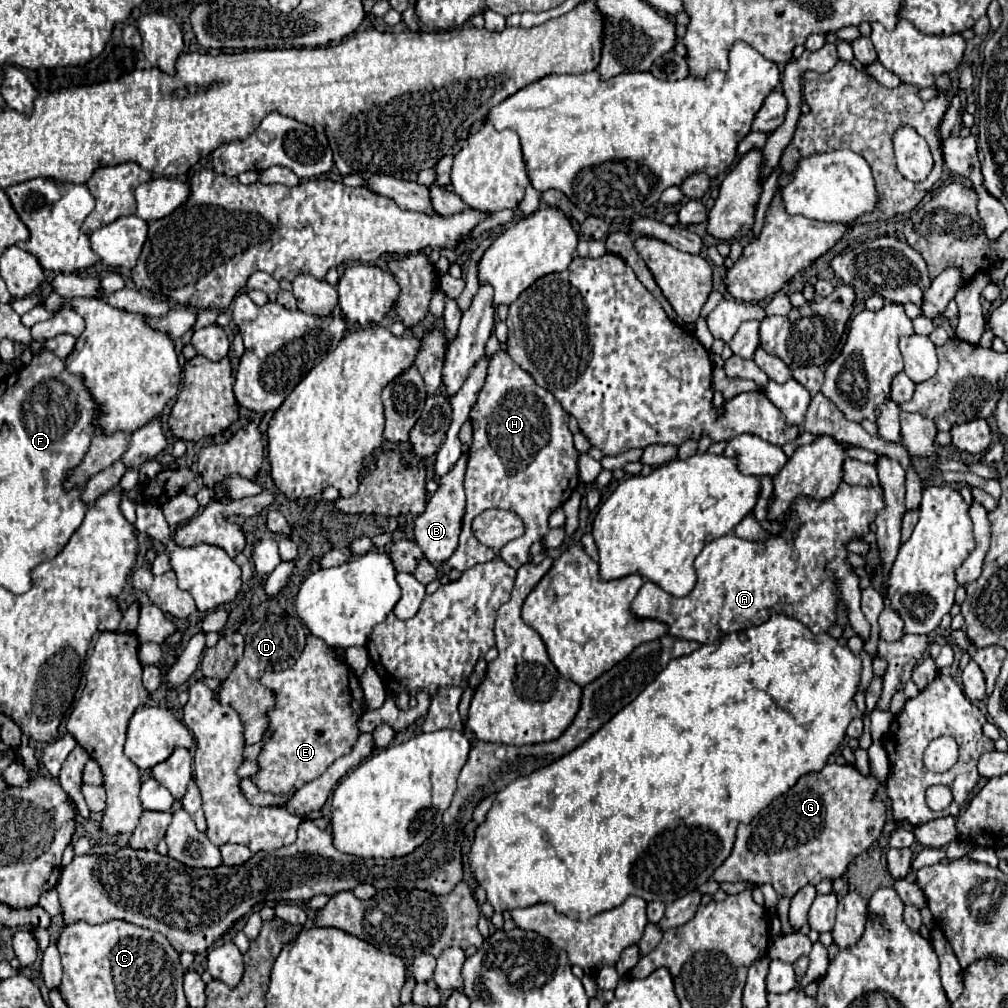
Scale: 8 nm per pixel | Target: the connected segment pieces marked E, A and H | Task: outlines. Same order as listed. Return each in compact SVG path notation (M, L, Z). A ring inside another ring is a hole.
M308 635L298 663L286 671L266 673L262 683L276 693L276 709L268 715L274 735L258 757L262 771L252 781L260 791L296 791L318 779L336 759L352 751L358 739L356 723L364 707L360 681L346 662L339 659L334 648Z
M840 483L838 491L828 501L796 499L790 517L784 523L784 533L770 537L764 543L744 541L736 535L724 535L708 543L696 557L698 581L690 595L678 599L664 593L656 583L646 581L632 603L636 619L654 619L668 625L668 635L684 641L712 643L718 635L742 631L764 623L772 611L784 613L802 621L814 635L828 631L836 621L838 595L848 605L850 625L862 639L870 639L870 623L860 611L858 577L846 563L844 543L868 533L870 523L886 507L882 485L852 487Z
M498 351L488 365L488 377L478 393L478 401L470 409L470 423L474 429L474 443L468 453L468 467L466 467L466 479L464 479L464 491L466 491L466 515L462 521L462 533L460 533L460 545L454 551L454 555L446 561L448 569L466 571L474 565L488 563L494 559L502 559L512 569L518 569L520 565L528 563L530 559L530 545L534 541L542 541L548 533L548 517L554 509L562 507L568 497L576 491L578 485L578 451L572 443L572 433L568 431L568 415L562 409L562 405L554 399L554 395L532 379L528 371L518 367L508 351ZM486 509L508 509L516 513L524 521L524 535L520 539L510 541L504 549L494 551L486 545L482 545L474 533L472 533L472 519L480 515Z

